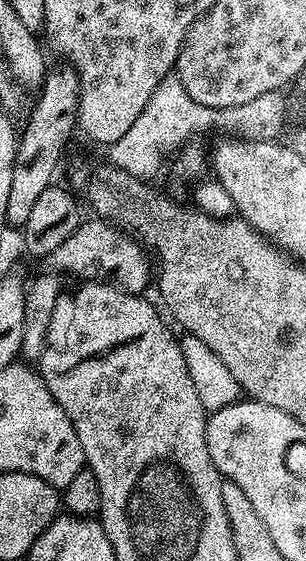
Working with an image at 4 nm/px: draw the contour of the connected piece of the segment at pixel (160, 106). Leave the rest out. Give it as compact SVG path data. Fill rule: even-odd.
M170 73L154 88L154 96L150 96L150 104L142 108L138 120L122 136L122 140L111 143L107 147L107 161L116 169L126 172L135 178L151 179L151 174L160 170L164 157L168 153L179 151L189 141L191 134L206 130L225 130L228 136L239 136L250 142L271 142L279 139L280 129L284 126L284 90L262 92L258 100L250 100L250 104L238 104L234 108L210 108L206 104L198 104L198 100L186 94L182 88L182 80Z

